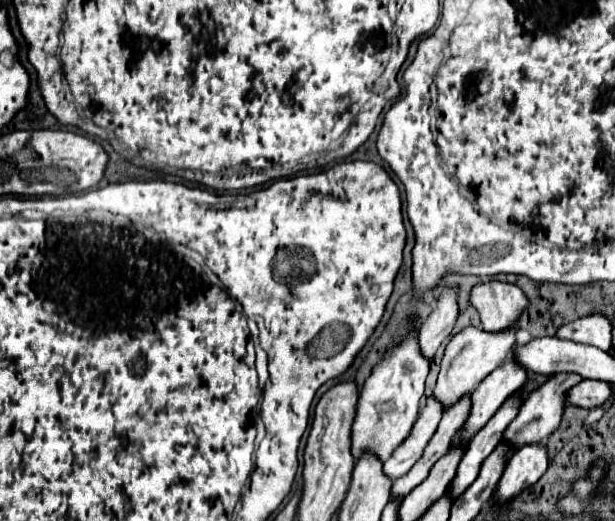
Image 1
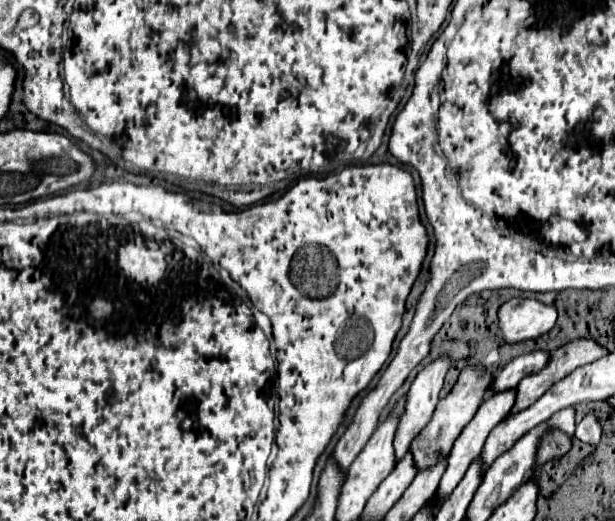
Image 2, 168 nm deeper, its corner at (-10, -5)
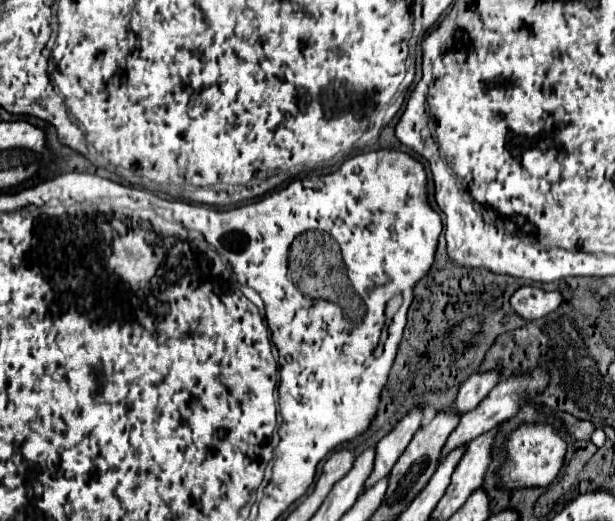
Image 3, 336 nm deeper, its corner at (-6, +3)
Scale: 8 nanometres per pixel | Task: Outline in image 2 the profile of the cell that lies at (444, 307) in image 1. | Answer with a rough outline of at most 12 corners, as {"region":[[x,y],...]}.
{"region":[[450,356],[428,362],[414,378],[394,438],[396,460],[430,422]]}

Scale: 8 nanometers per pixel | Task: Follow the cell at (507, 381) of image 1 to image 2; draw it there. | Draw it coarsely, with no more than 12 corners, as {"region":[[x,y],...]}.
{"region":[[516,390],[480,404],[448,456],[438,504],[456,488],[486,436],[508,416]]}

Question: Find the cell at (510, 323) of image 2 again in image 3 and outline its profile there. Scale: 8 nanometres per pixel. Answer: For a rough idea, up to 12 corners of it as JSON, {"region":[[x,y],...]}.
{"region":[[522,286],[510,304],[522,318],[554,312],[564,298],[558,290]]}

